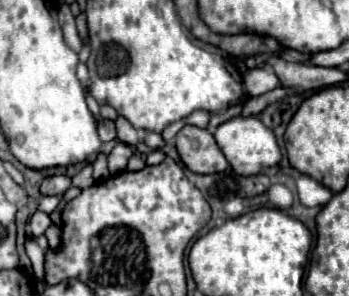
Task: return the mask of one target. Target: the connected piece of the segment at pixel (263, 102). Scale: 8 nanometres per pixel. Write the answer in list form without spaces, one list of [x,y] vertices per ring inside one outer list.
[[[278,86],[278,88],[274,88],[274,90],[266,92],[266,94],[258,96],[258,98],[250,98],[250,100],[242,106],[242,114],[240,114],[240,116],[244,116],[244,118],[246,118],[246,116],[256,116],[256,114],[260,114],[268,104],[272,104],[272,102],[276,102],[276,100],[284,98],[288,92],[290,92],[290,90],[286,90],[286,88]]]

